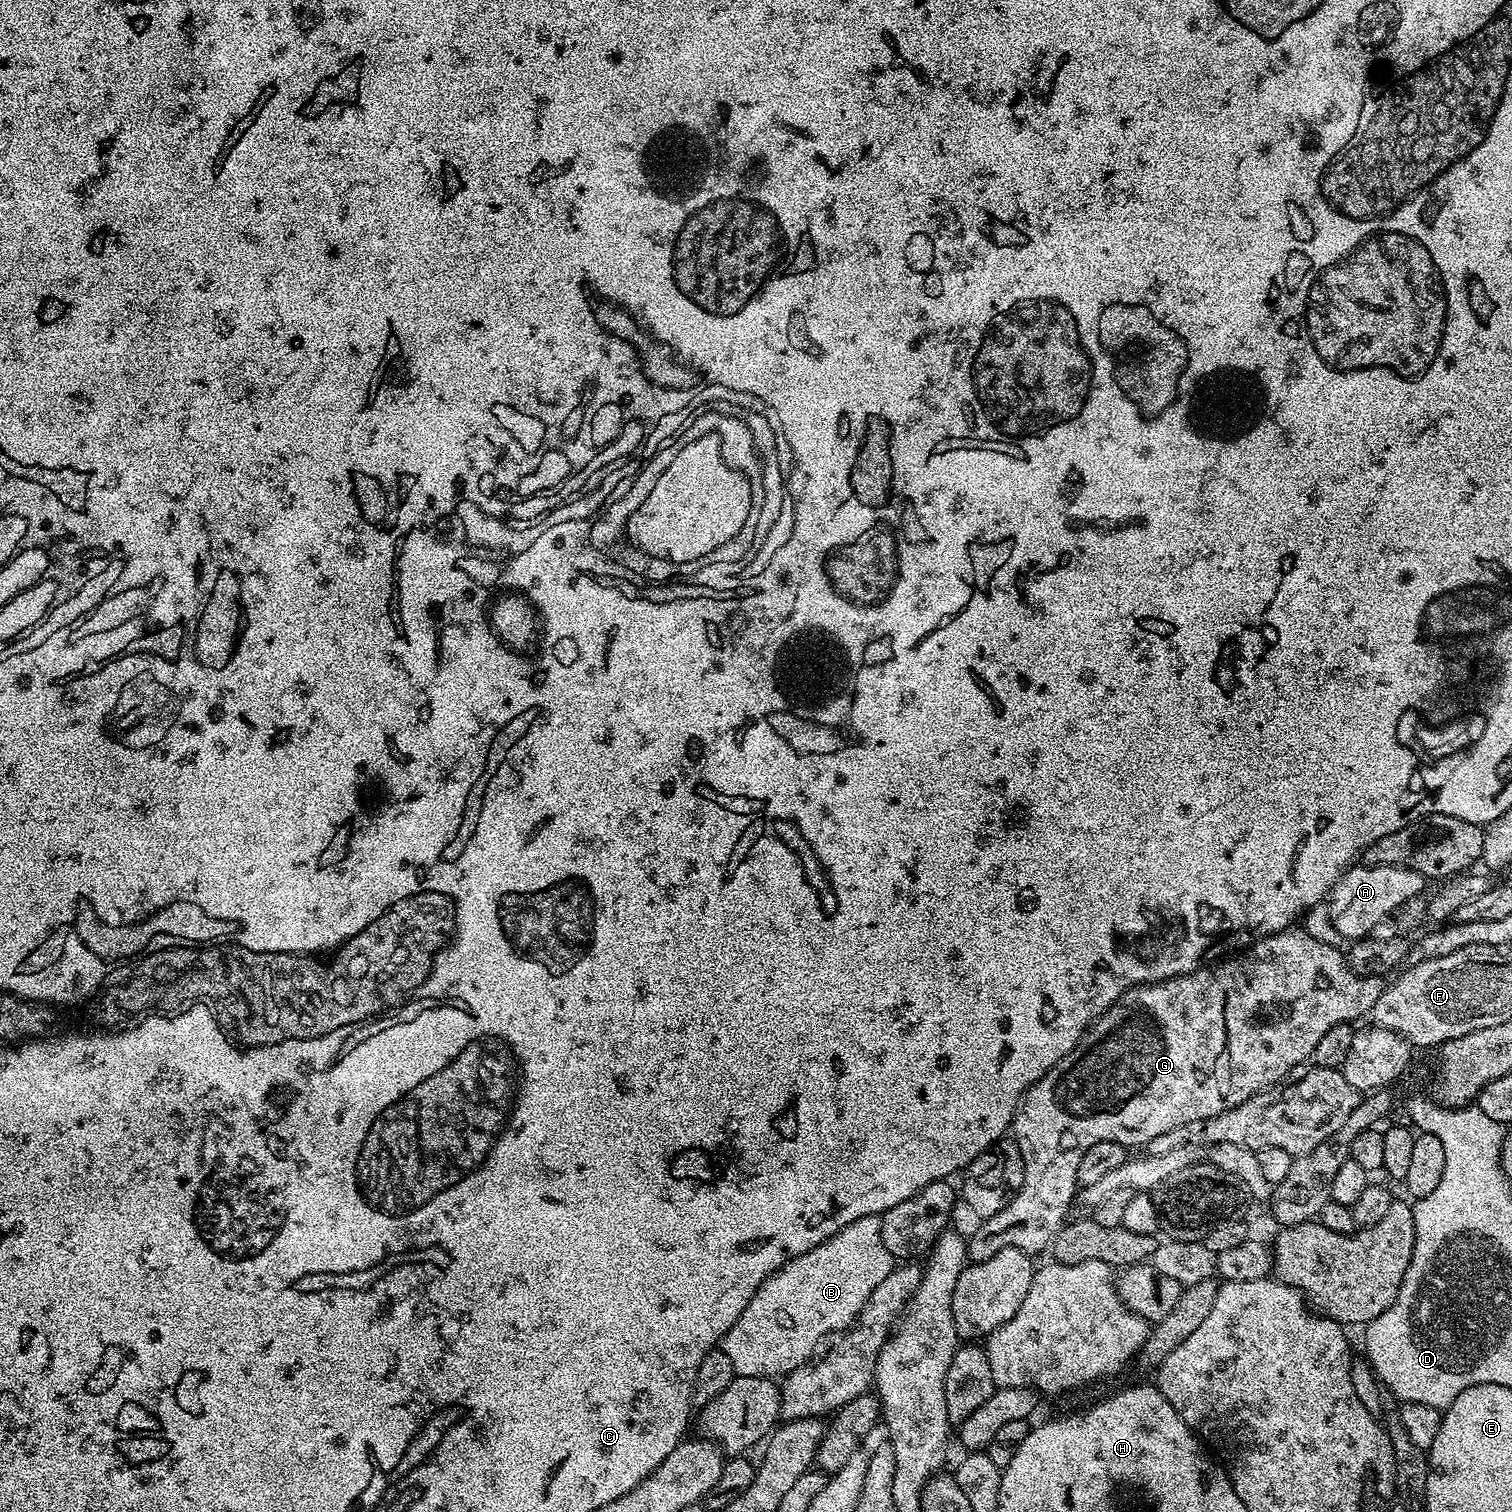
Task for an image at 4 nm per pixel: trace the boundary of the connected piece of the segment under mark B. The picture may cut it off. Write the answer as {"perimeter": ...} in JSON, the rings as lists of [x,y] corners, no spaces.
{"perimeter":[[[880,1216],[858,1218],[858,1222],[850,1222],[840,1228],[838,1234],[831,1236],[824,1244],[814,1246],[814,1250],[787,1260],[778,1271],[766,1277],[762,1286],[756,1287],[754,1298],[750,1298],[738,1322],[734,1322],[734,1326],[730,1326],[724,1335],[722,1347],[736,1375],[783,1378],[795,1368],[809,1363],[814,1356],[812,1351],[819,1346],[823,1336],[831,1332],[843,1333],[856,1323],[856,1317],[866,1306],[870,1294],[874,1294],[878,1282],[889,1276],[893,1267],[894,1258],[882,1242]]]}

